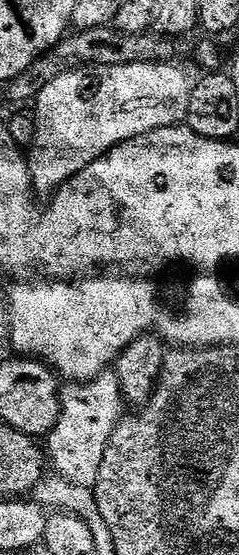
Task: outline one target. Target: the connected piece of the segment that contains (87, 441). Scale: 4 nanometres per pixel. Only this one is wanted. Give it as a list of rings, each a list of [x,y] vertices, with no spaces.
[[[100,375],[92,381],[70,387],[71,389],[67,390],[66,388],[62,392],[59,417],[45,441],[45,444],[49,447],[49,455],[47,453],[47,457],[49,461],[51,459],[54,467],[58,470],[55,471],[60,478],[63,478],[66,482],[80,490],[82,488],[90,490],[95,486],[101,467],[101,460],[104,458],[105,447],[120,420],[121,414],[119,414],[119,409],[121,405],[123,406],[123,398],[119,390],[119,383],[113,375]]]

